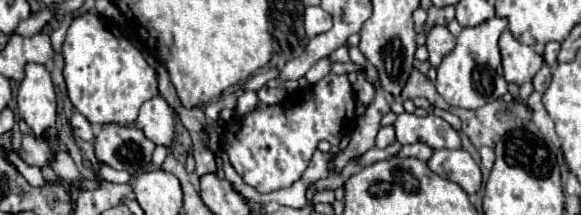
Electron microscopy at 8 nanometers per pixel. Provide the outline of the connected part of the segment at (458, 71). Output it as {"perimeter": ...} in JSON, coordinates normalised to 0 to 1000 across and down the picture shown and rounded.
{"perimeter":[[[843,84],[816,130],[830,130],[830,158],[792,158],[785,223],[754,307],[754,363],[750,363],[750,419],[775,493],[809,502],[809,512],[850,474],[874,428],[874,381],[867,372],[864,344],[861,233],[857,233],[857,177],[874,130],[871,84]]]}

